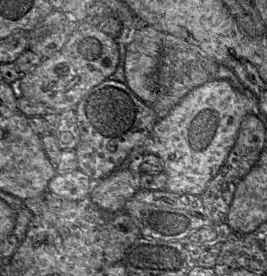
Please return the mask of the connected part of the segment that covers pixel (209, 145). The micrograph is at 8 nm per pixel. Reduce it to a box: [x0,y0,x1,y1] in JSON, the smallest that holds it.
[124,79,251,196]

